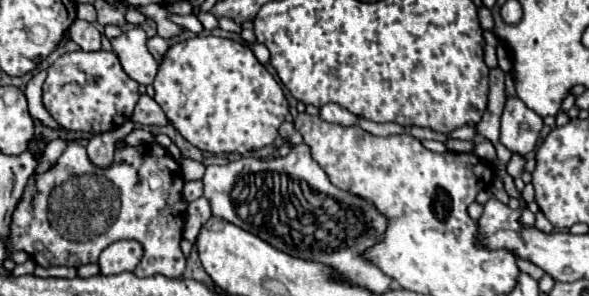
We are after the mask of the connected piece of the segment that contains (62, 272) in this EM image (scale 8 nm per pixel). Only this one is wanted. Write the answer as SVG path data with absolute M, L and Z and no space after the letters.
M49 266L49 268L35 268L35 276L53 276L61 278L75 278L77 268L67 268L67 266Z

